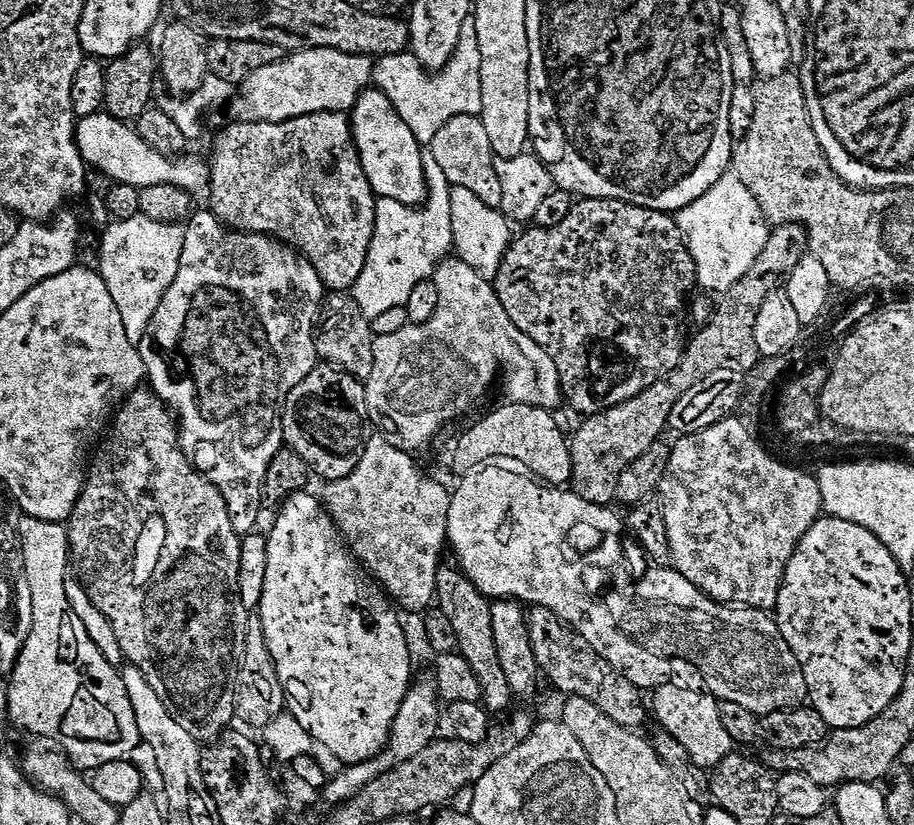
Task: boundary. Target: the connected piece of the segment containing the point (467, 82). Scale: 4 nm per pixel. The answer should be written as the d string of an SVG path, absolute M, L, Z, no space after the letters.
M475 23L462 26L458 46L446 67L435 74L424 74L418 58L411 51L379 57L372 66L372 84L386 94L398 112L398 118L406 122L410 134L421 146L430 146L434 134L455 116L480 116L482 112L482 50L478 50L478 34Z

